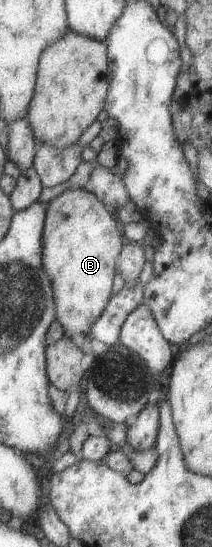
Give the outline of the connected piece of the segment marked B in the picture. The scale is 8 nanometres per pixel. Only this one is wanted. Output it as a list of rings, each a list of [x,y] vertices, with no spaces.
[[[88,189],[65,190],[57,198],[46,203],[44,226],[41,236],[42,268],[51,282],[53,290],[56,322],[64,332],[88,336],[89,326],[101,315],[108,299],[112,296],[111,287],[119,252],[122,248],[118,220],[109,214],[105,207]]]

